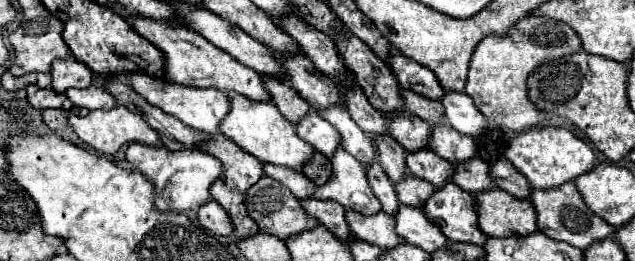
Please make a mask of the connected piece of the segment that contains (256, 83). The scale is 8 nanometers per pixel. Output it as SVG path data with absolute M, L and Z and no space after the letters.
M127 20L127 22L133 24L133 28L143 38L155 44L163 52L163 56L167 56L167 78L169 80L177 84L185 84L185 86L197 86L197 88L215 86L223 92L235 90L247 96L249 100L269 100L269 94L263 88L263 80L255 70L247 68L245 64L239 64L233 56L213 46L209 40L205 40L197 32L191 32L185 26L177 26L177 24L159 24L159 20L157 22L155 20Z

